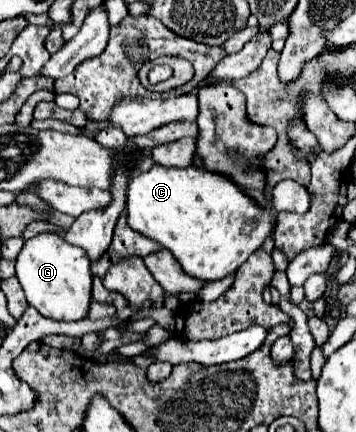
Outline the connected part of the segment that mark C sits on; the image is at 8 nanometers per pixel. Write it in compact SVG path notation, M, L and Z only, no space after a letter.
M156 164L142 176L134 176L128 184L126 208L132 230L170 250L186 274L204 282L234 274L250 254L262 248L276 224L274 208L262 208L228 176L198 166L166 168Z

